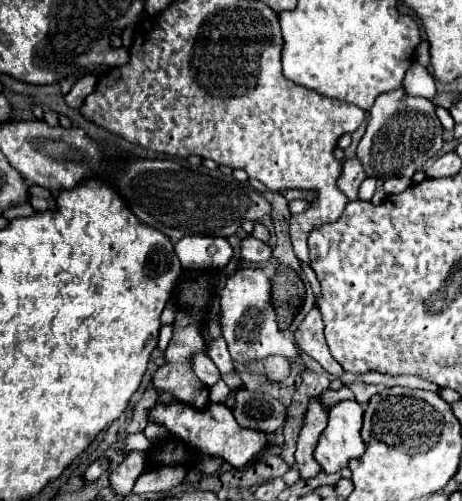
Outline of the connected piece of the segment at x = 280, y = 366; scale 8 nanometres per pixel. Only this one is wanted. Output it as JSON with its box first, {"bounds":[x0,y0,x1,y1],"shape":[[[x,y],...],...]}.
{"bounds":[264,356,292,382],"shape":[[[268,356],[264,360],[264,366],[266,366],[268,380],[272,380],[272,382],[280,382],[280,380],[288,378],[290,370],[292,370],[290,360],[286,360],[284,356]]]}

